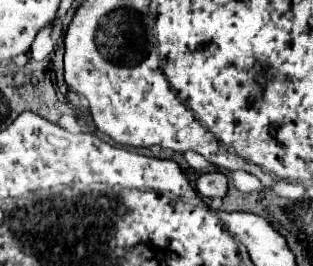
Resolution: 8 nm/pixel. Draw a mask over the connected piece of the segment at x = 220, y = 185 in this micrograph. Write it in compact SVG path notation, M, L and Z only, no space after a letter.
M214 171L214 173L204 173L196 179L196 191L202 195L202 197L224 197L226 191L228 191L228 179L224 173L220 171Z

